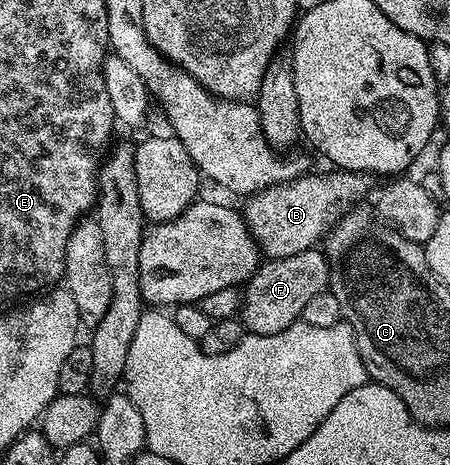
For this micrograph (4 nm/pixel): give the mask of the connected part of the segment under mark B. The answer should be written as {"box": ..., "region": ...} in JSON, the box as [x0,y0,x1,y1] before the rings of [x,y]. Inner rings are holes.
{"box":[242,170,373,260],"region":[[[332,170],[329,176],[305,174],[288,184],[275,184],[253,192],[243,201],[242,215],[261,253],[269,260],[290,258],[302,250],[317,247],[327,231],[338,223],[372,188],[373,177],[366,172]]]}

